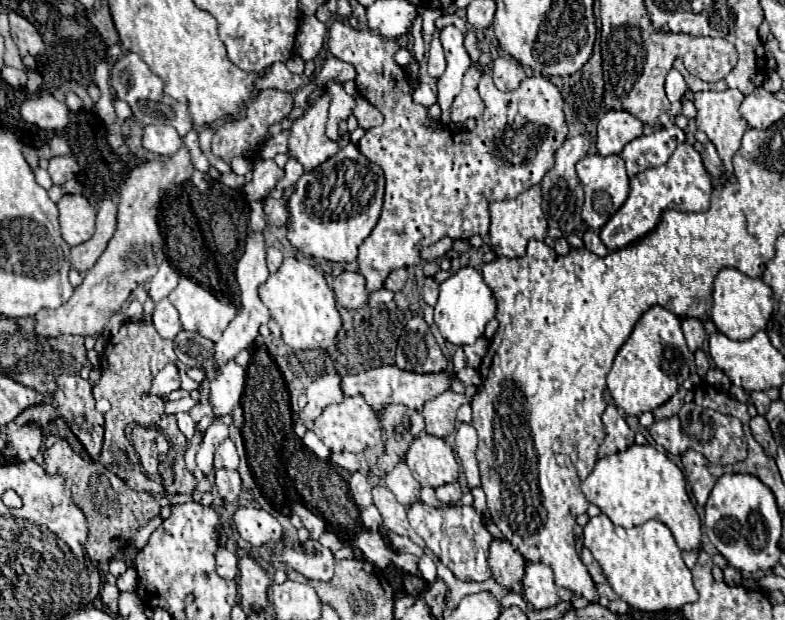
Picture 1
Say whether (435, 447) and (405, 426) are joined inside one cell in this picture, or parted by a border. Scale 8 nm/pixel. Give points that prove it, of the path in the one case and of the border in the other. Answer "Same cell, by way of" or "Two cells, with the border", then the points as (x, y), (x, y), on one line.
Two cells, with the border (404, 462), (405, 454), (407, 453), (407, 450), (409, 449), (411, 442), (416, 437), (418, 437), (420, 433), (424, 432)

